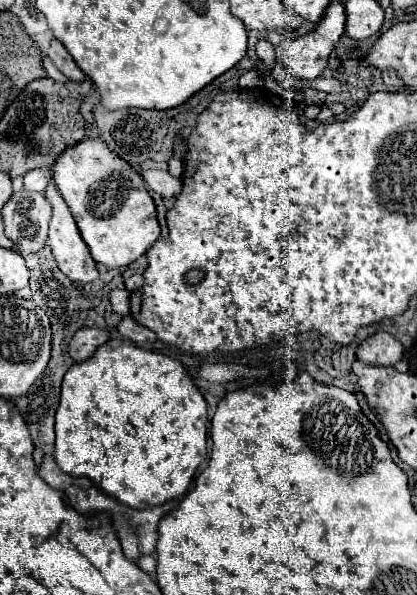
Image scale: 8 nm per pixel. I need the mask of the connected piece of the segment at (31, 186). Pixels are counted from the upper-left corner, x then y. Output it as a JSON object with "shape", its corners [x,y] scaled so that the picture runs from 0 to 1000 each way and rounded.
{"shape":[[[89,282],[89,286],[70,286],[55,299],[55,316],[65,319],[108,319],[108,313],[118,313],[127,299],[127,286],[122,282]]]}

